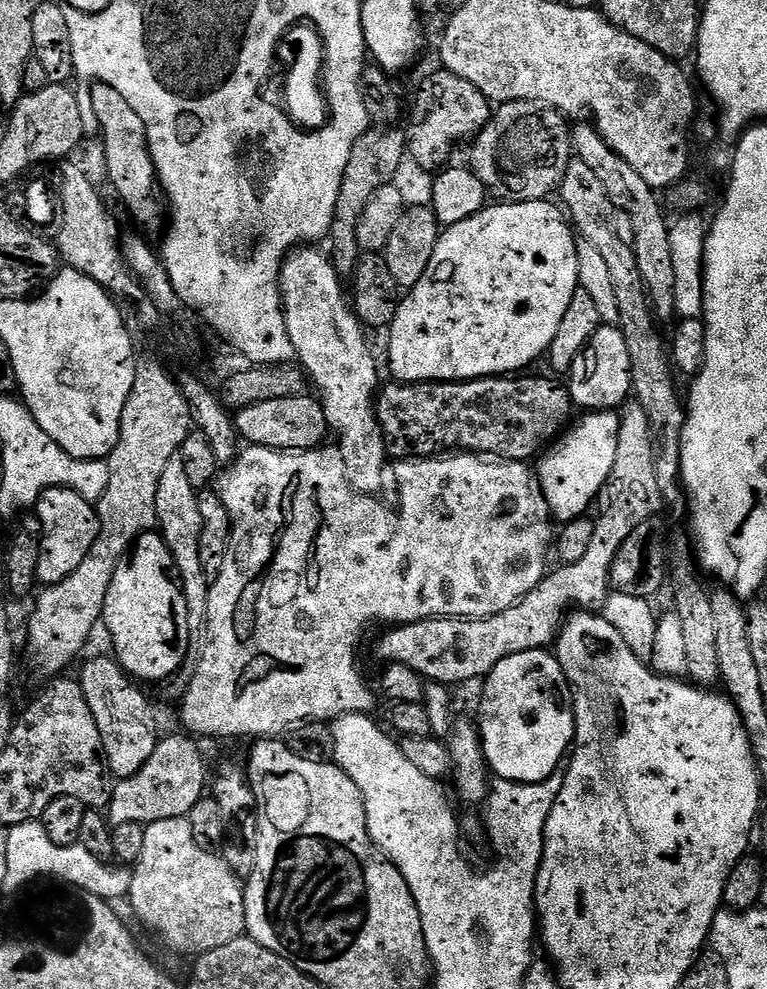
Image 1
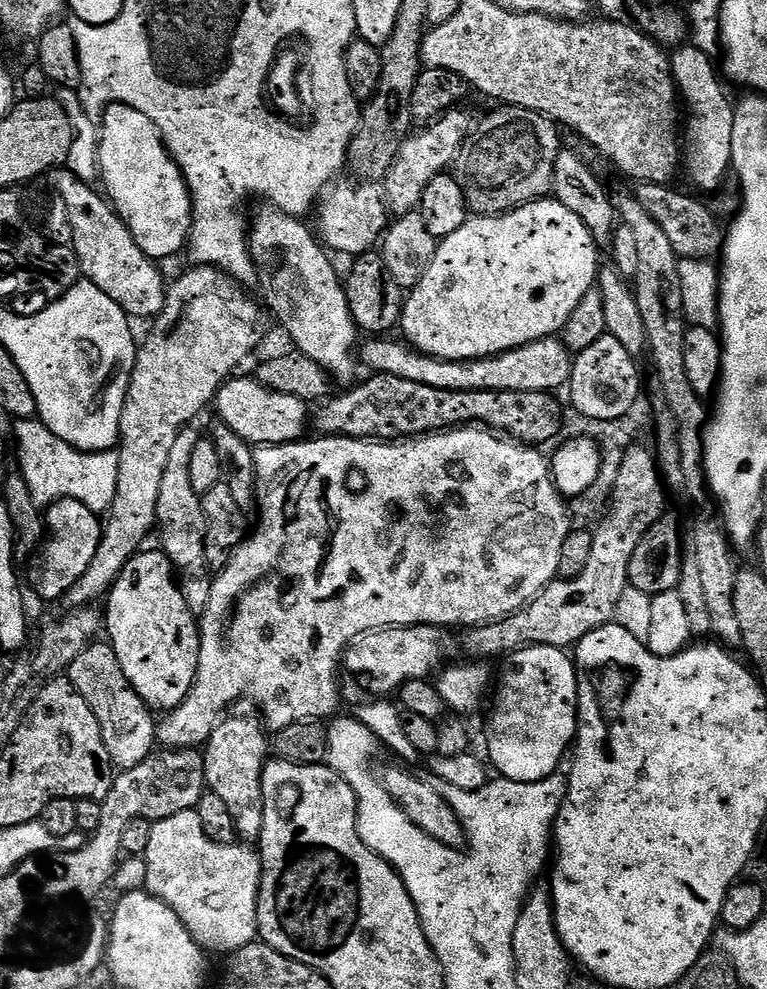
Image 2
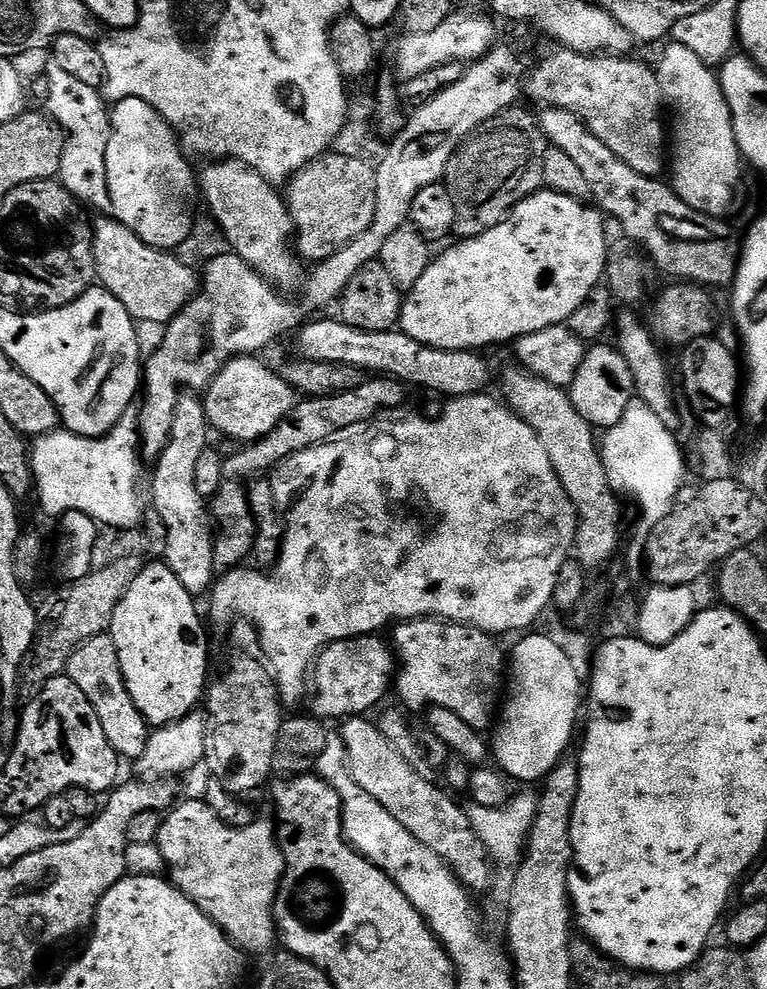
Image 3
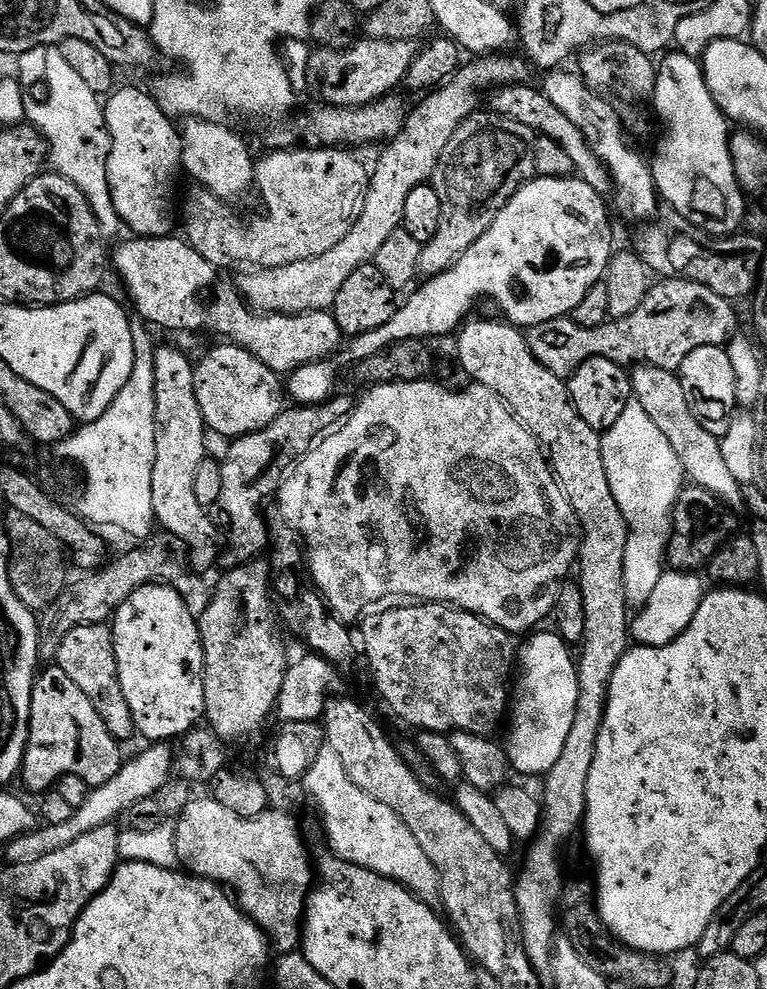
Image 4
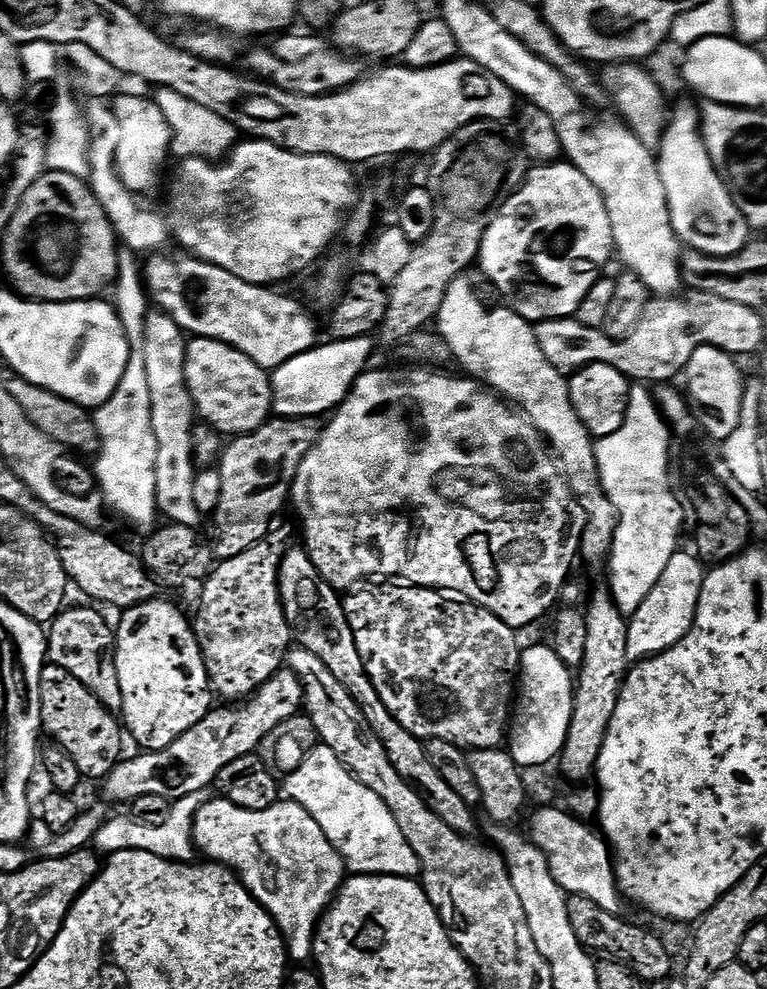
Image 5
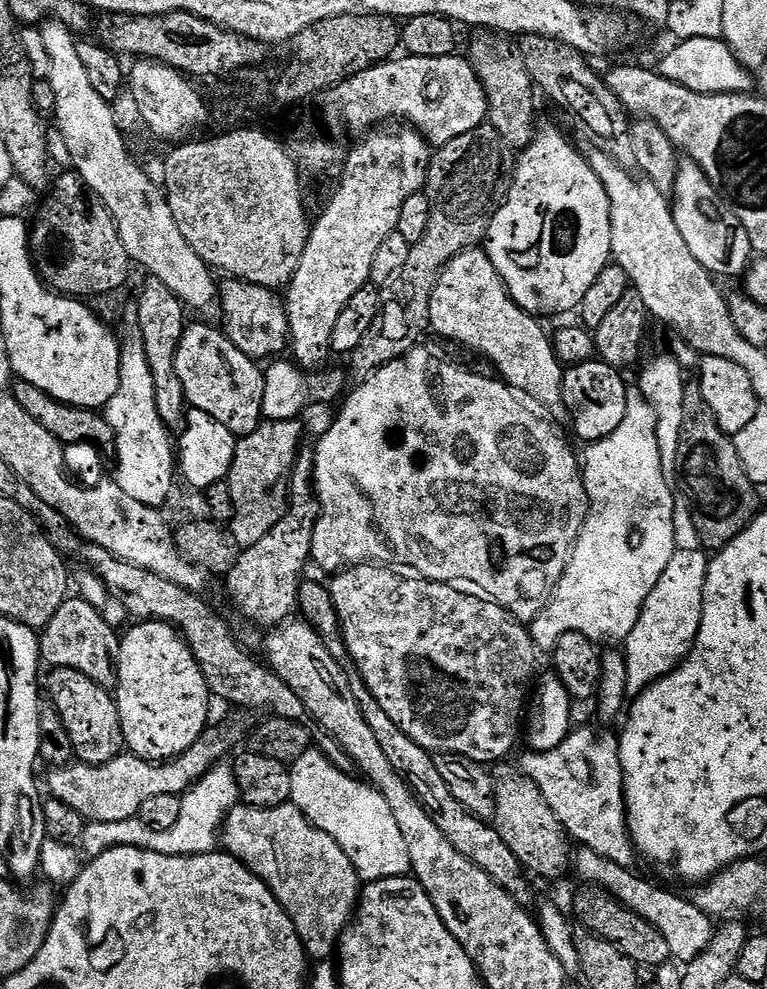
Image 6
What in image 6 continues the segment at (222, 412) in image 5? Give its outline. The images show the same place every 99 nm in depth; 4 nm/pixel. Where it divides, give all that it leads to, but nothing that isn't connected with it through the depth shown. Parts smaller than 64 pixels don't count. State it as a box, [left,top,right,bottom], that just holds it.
[174,323,264,437]

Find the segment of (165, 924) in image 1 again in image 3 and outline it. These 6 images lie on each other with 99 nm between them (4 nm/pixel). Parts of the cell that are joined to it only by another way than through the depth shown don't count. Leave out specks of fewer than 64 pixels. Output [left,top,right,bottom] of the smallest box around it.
[158,798,284,954]

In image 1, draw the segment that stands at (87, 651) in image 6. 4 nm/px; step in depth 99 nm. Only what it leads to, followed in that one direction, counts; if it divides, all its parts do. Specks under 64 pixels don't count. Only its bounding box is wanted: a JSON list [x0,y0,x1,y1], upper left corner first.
[78,656,158,781]

